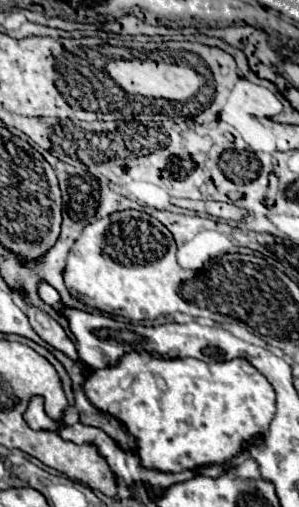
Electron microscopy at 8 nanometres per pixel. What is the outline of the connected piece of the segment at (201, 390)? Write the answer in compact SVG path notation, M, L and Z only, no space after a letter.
M126 353L116 365L96 369L84 383L84 393L102 411L118 417L136 439L142 467L162 473L180 473L202 465L220 465L252 445L256 435L266 435L276 413L276 395L264 375L246 359L204 363L198 359L162 359L150 353Z

